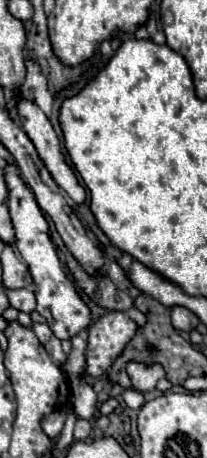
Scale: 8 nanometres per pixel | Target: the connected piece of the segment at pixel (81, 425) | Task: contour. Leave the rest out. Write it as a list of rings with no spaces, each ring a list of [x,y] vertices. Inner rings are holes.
[[[76,420],[76,428],[74,428],[74,440],[86,440],[92,432],[92,426],[88,420]]]

